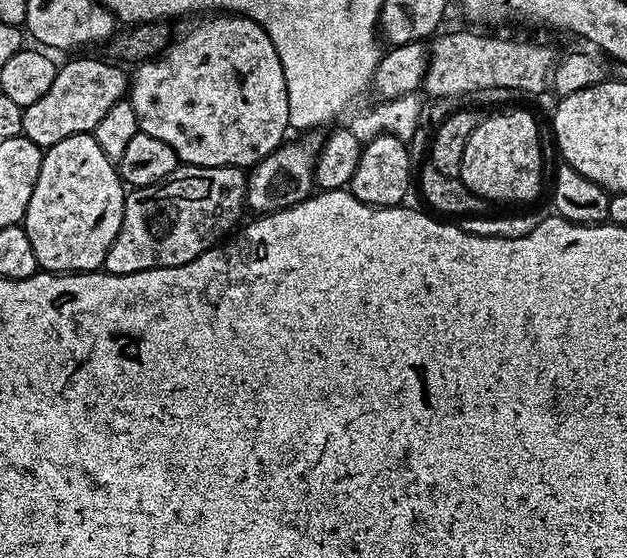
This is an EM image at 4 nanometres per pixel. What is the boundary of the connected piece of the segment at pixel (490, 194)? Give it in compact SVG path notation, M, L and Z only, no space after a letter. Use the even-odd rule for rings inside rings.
M506 110L503 114L492 115L491 118L483 117L476 132L468 136L468 144L464 144L464 160L460 164L458 177L474 195L487 203L533 203L530 201L542 190L542 146L538 143L537 120L526 110Z

